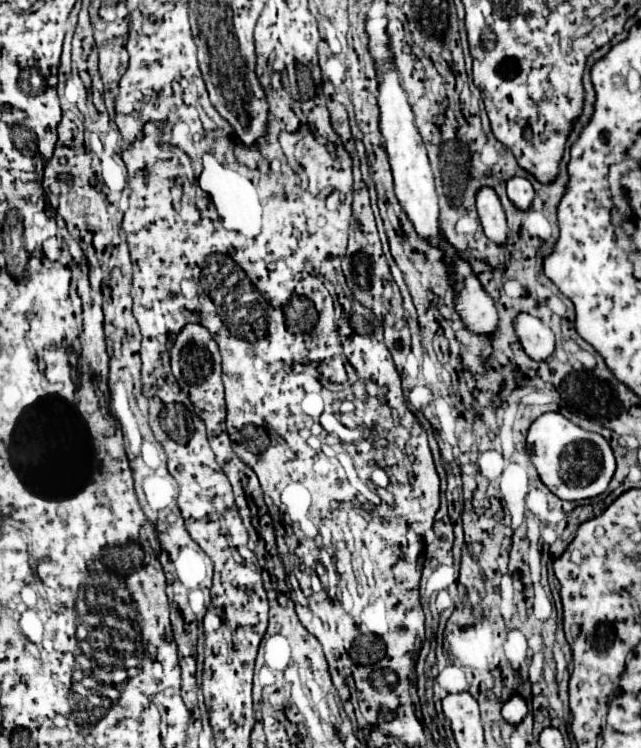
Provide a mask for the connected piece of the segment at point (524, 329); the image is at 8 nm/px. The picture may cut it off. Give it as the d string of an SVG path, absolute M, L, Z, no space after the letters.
M521 312L513 320L513 326L515 326L521 346L533 360L545 360L553 354L553 348L555 348L553 332L537 316Z

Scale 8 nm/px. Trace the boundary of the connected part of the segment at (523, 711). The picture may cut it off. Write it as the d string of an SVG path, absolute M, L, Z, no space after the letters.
M513 692L505 700L505 704L501 708L501 714L503 714L505 722L509 722L513 726L521 724L525 720L525 716L527 716L527 702L525 702L525 698L519 692Z

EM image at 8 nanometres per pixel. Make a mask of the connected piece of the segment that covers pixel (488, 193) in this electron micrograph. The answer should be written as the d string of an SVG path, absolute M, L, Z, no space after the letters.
M481 186L477 192L477 212L481 226L487 234L497 244L503 244L507 238L507 222L505 222L505 212L501 208L501 202L491 186Z

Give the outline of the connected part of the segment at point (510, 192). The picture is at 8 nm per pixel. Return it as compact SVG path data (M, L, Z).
M513 176L509 178L507 182L507 196L509 200L519 208L519 210L527 210L533 202L533 196L535 196L535 190L531 186L531 182L523 176Z

